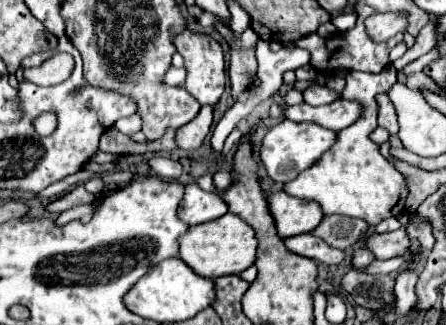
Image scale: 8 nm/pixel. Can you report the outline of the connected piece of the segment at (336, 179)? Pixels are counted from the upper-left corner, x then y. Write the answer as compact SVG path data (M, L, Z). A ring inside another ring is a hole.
M393 64L385 66L379 74L367 72L349 72L347 86L343 90L343 98L363 102L363 118L349 126L347 130L339 132L339 144L335 144L315 166L303 170L295 180L287 182L283 190L287 194L297 194L297 198L315 200L323 206L325 214L345 214L351 218L361 218L369 222L369 226L377 226L381 220L395 216L395 208L399 202L397 216L405 210L405 200L409 196L407 180L393 162L389 162L381 152L379 146L369 138L371 130L377 128L377 100L375 96L381 92L389 92L391 86L397 82L397 70Z

